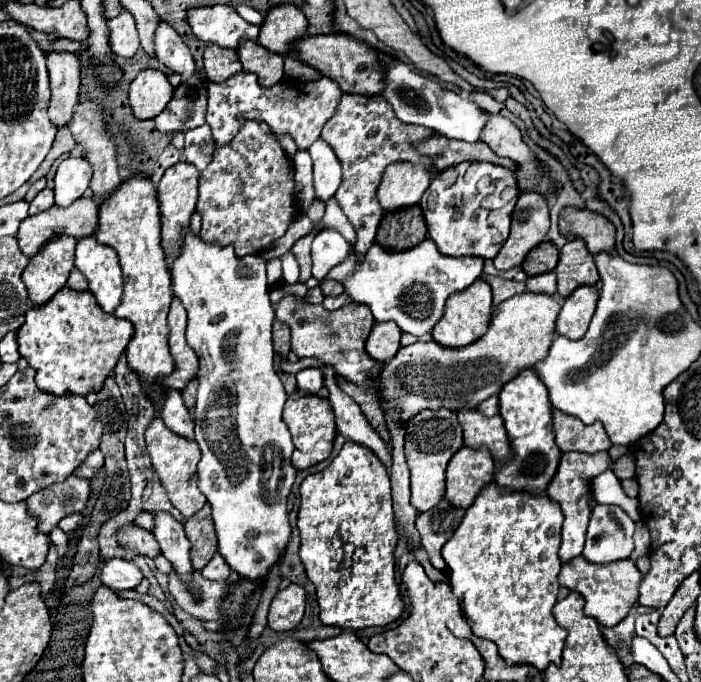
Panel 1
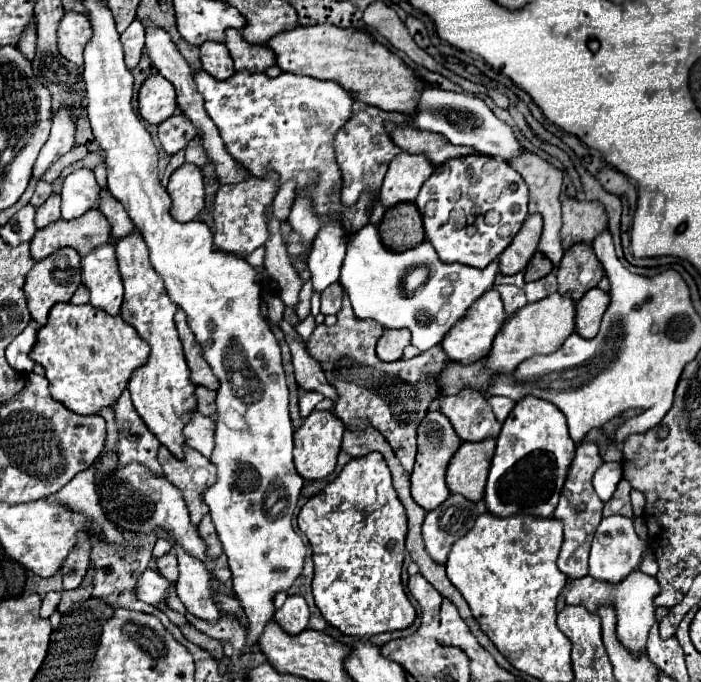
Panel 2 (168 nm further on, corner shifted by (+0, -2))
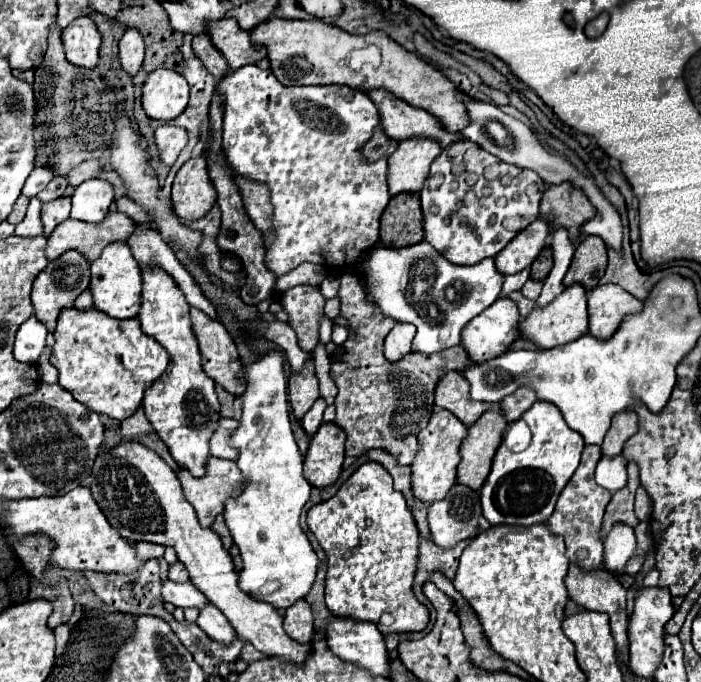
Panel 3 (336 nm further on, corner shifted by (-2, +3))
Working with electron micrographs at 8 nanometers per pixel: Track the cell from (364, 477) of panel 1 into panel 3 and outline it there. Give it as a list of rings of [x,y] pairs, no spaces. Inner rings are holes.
[[[364,462],[340,486],[334,498],[320,502],[308,510],[306,522],[328,558],[326,606],[334,616],[360,622],[376,622],[380,626],[380,616],[384,612],[390,612],[394,616],[394,624],[384,626],[382,632],[418,632],[426,628],[430,620],[428,608],[424,608],[424,604],[420,604],[412,592],[418,560],[418,528],[404,496],[392,488],[392,476],[380,462]]]

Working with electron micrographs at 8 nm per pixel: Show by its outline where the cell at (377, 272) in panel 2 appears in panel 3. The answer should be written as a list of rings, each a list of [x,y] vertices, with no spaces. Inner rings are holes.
[[[424,240],[400,250],[376,244],[360,256],[358,266],[364,272],[366,300],[376,304],[384,316],[390,316],[396,322],[412,322],[416,326],[412,350],[424,354],[434,354],[460,344],[462,328],[500,296],[504,280],[504,276],[496,270],[494,258],[482,260],[474,266],[458,266],[448,262],[440,252],[436,252],[436,248],[432,248],[432,244]],[[420,260],[430,260],[434,266],[434,280],[432,284],[428,282],[428,288],[416,286],[414,282],[414,272]],[[456,280],[464,284],[464,290],[454,288]]]

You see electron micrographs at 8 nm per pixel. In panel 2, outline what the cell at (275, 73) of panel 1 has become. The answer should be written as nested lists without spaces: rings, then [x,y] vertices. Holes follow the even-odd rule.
[[[226,29],[226,39],[224,39],[224,45],[228,47],[230,51],[230,57],[234,59],[234,67],[240,71],[240,69],[246,69],[250,73],[256,73],[256,71],[266,71],[268,67],[276,65],[276,57],[272,53],[270,47],[266,45],[250,45],[238,29]]]

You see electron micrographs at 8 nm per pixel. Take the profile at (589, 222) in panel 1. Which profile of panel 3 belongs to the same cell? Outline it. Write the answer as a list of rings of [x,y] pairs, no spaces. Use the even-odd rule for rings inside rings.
[[[562,182],[556,186],[550,186],[540,202],[542,214],[554,214],[554,220],[570,228],[570,240],[576,242],[580,238],[580,224],[594,218],[596,208],[590,204],[586,194],[580,188],[572,188],[570,182]]]

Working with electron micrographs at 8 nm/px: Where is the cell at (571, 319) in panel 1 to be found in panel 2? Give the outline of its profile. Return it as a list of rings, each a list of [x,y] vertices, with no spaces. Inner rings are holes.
[[[598,287],[590,289],[580,301],[576,311],[576,333],[584,339],[592,339],[598,335],[602,315],[610,305],[610,295]]]

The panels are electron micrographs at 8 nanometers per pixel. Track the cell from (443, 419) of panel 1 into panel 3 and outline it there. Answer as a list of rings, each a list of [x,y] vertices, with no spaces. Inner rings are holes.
[[[436,410],[428,426],[418,434],[418,454],[412,462],[412,492],[418,500],[432,504],[442,500],[456,482],[456,466],[460,462],[458,450],[466,438],[468,428],[448,410]]]

